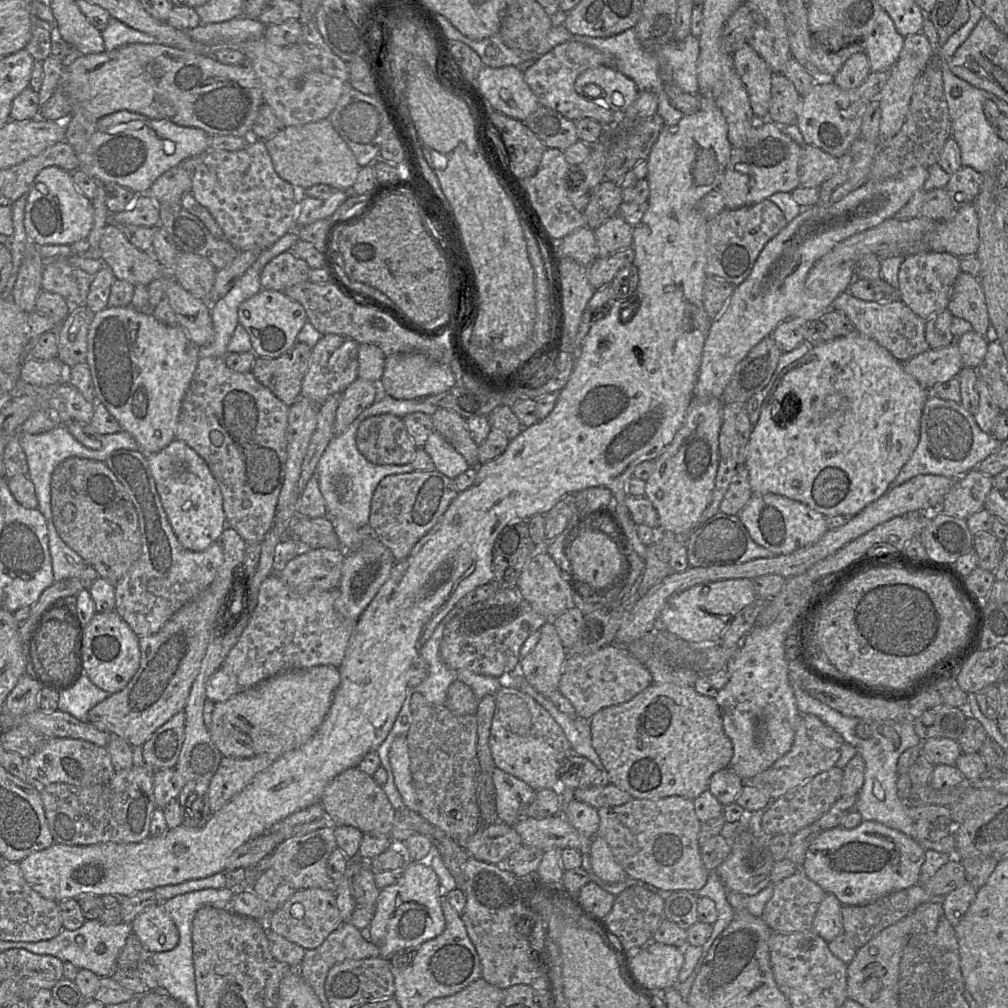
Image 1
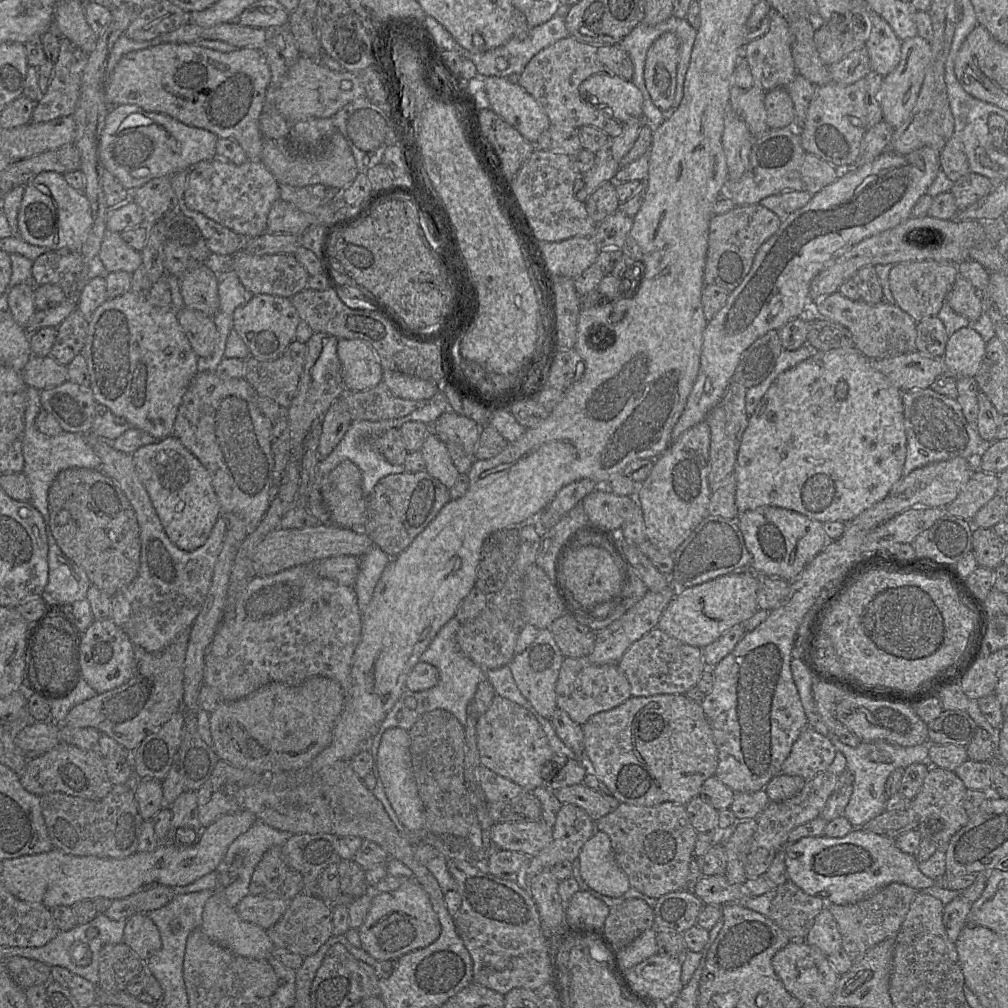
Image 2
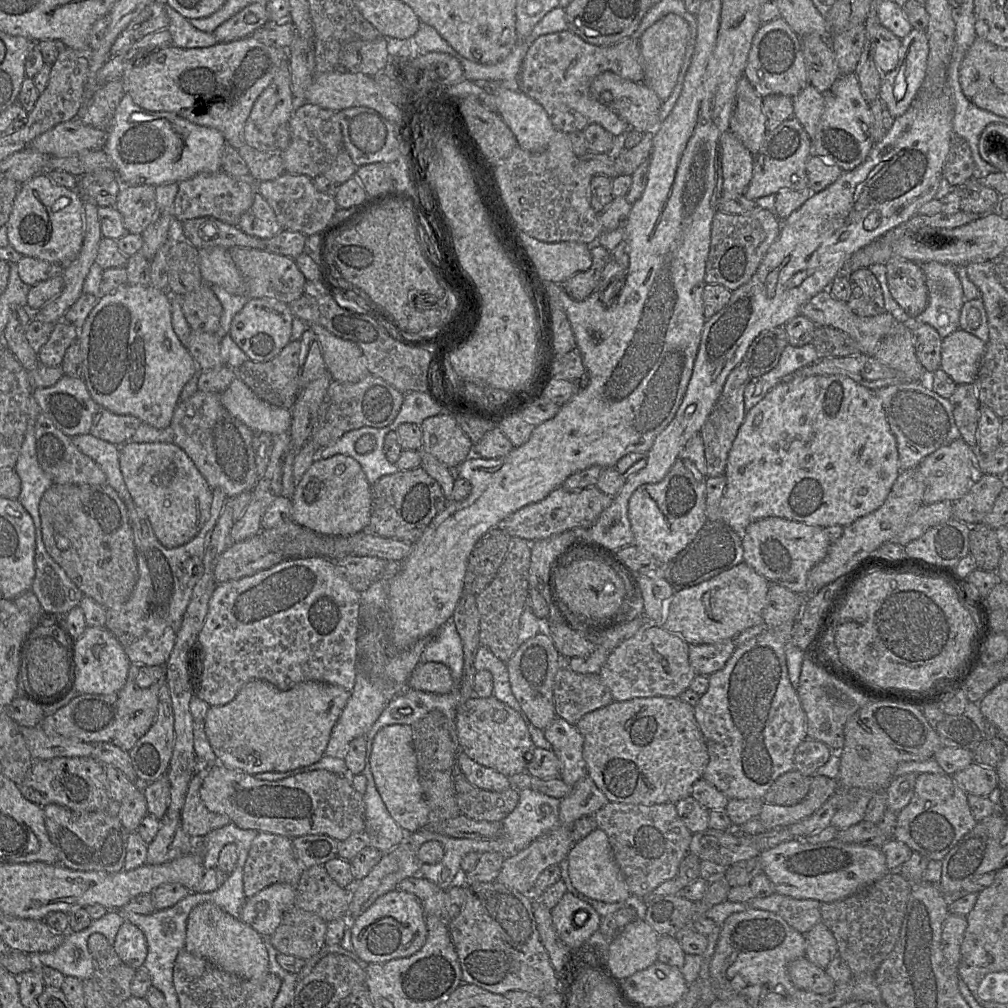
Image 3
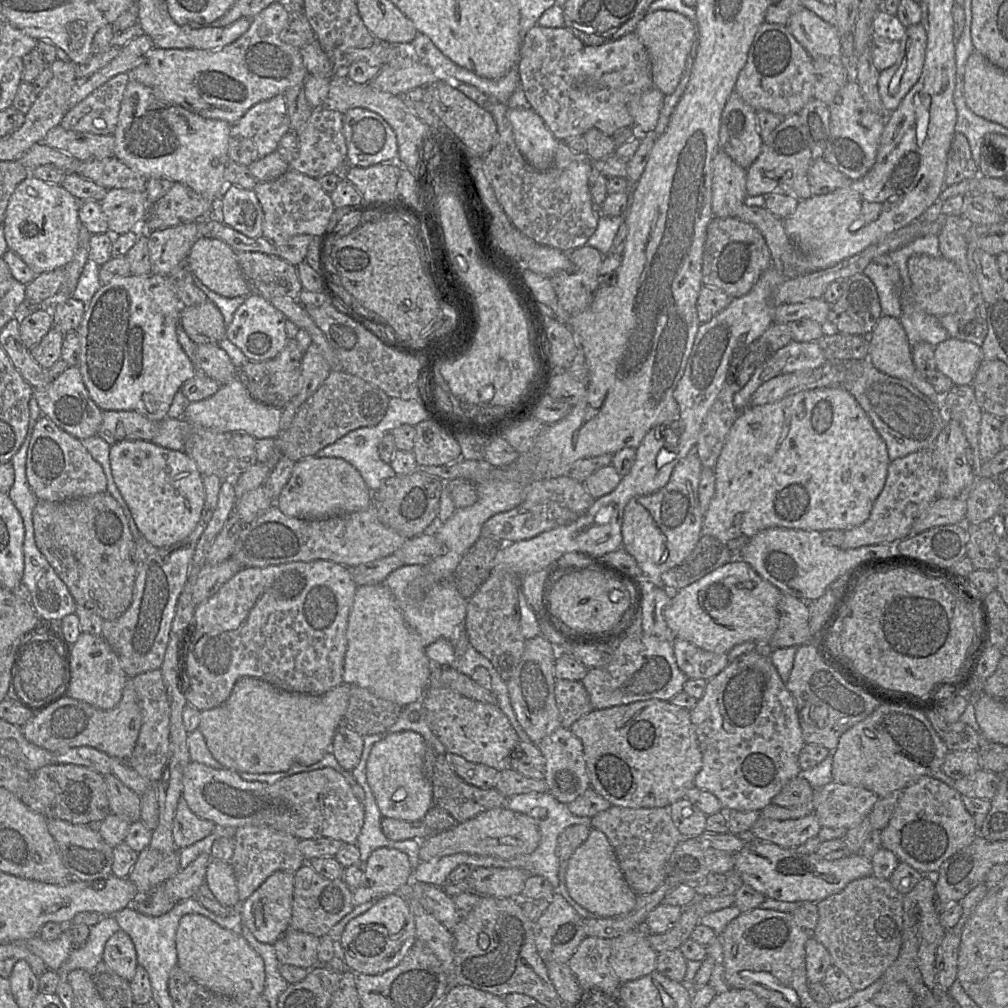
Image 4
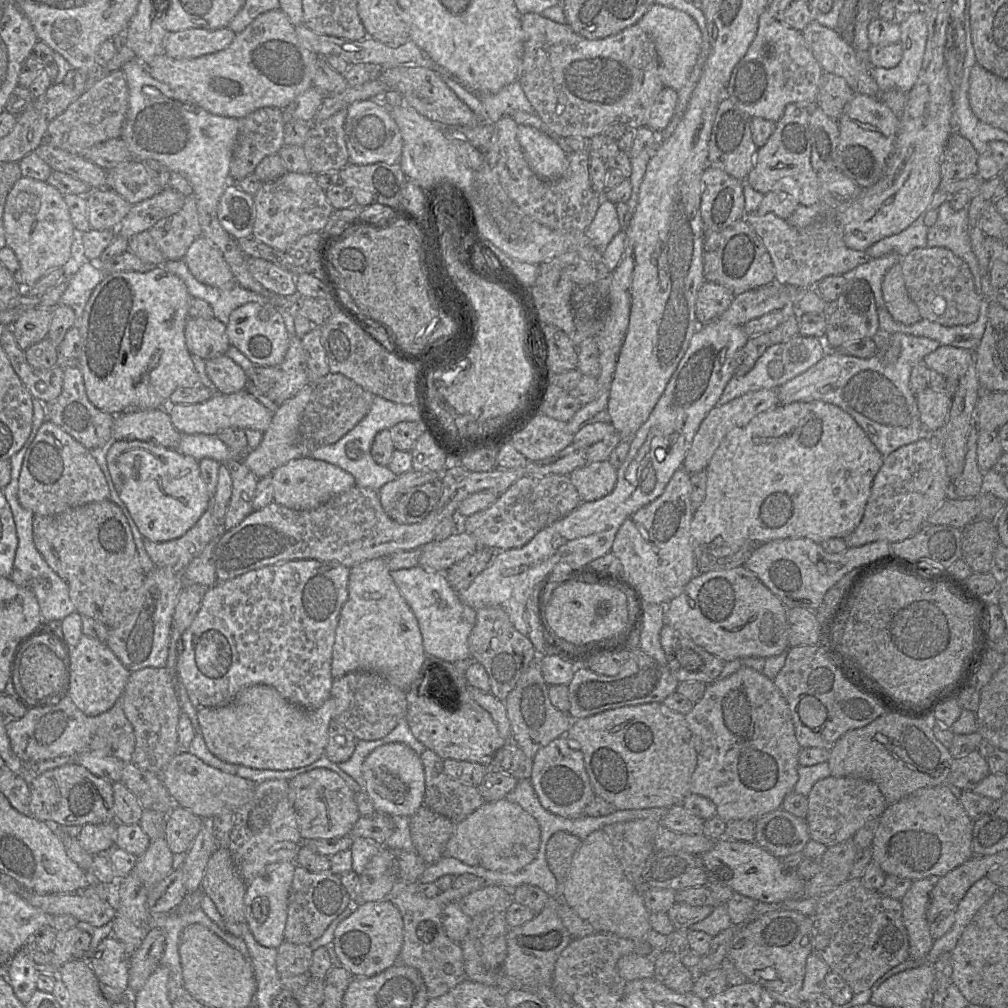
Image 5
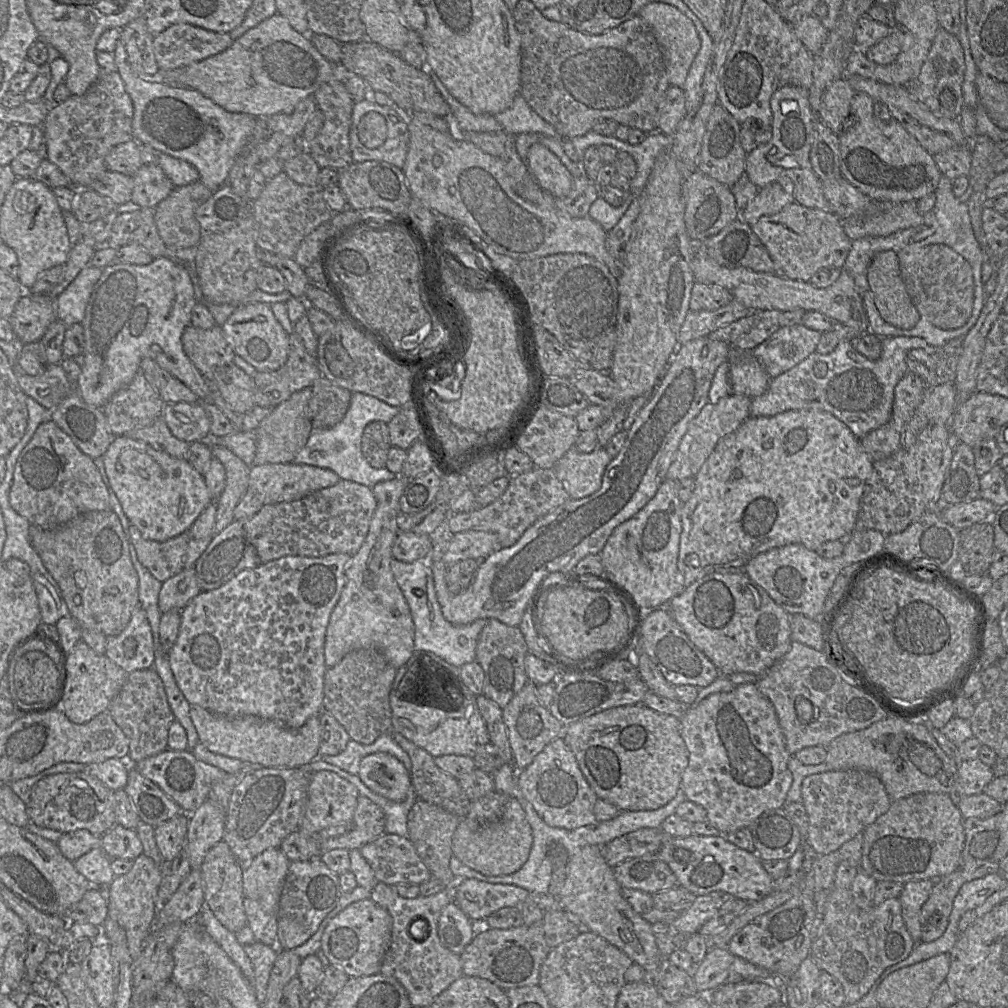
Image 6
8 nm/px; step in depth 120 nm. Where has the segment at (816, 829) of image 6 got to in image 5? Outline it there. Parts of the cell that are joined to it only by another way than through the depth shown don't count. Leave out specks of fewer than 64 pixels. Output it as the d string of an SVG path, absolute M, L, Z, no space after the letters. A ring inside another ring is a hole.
M829 776L819 780L807 799L806 821L810 839L828 848L852 838L867 821L880 817L887 807L878 786L872 781L858 777Z

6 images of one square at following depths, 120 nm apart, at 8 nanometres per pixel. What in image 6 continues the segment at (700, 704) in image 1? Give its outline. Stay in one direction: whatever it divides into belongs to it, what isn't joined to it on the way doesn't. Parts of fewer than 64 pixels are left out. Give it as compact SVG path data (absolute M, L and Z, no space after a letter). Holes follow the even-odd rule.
M644 704L619 706L596 713L565 727L561 737L575 755L582 774L598 799L616 806L620 812L652 811L667 805L674 799L681 787L682 776L689 763L689 751L681 735L681 719L670 714L652 710Z

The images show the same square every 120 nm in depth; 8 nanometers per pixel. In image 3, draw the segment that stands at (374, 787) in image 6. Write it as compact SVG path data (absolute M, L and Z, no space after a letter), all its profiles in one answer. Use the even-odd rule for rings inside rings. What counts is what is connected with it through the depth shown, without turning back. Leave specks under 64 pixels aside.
M390 725L381 729L372 743L370 767L377 791L394 821L407 834L424 829L429 823L429 808L419 780L412 727Z

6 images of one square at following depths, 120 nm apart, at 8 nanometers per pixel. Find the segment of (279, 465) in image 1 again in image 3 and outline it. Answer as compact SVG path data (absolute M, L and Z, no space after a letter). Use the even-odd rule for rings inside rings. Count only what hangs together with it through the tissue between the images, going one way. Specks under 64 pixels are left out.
M197 390L190 398L178 403L169 426L173 430L173 442L190 457L209 486L221 489L228 498L233 498L244 491L252 491L258 481L252 445L254 432L229 413L221 403L220 394Z

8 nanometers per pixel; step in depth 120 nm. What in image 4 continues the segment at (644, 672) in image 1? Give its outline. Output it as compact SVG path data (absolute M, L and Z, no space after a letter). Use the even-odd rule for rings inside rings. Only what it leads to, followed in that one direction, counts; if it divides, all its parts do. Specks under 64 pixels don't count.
M556 680L555 699L561 715L561 726L566 729L594 710L581 681Z

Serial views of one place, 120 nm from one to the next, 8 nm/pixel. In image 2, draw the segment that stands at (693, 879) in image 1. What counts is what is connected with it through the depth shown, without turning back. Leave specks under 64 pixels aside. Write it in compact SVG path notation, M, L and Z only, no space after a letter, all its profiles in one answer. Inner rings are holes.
M672 802L645 807L621 803L614 811L596 822L596 830L605 832L610 840L618 865L628 876L630 886L651 898L679 890L689 890L690 862L698 838L685 805Z

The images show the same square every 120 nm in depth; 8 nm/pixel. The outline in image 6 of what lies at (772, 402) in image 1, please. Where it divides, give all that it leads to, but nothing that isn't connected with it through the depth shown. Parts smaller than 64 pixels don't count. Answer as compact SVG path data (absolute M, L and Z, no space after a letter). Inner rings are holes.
M791 410L769 417L749 417L734 432L724 436L695 476L695 488L681 511L682 531L677 566L683 576L683 585L689 587L695 581L712 573L745 573L748 562L758 554L789 544L801 544L816 551L823 543L846 540L856 529L865 485L874 470L874 462L863 449L860 439L839 419L821 410Z

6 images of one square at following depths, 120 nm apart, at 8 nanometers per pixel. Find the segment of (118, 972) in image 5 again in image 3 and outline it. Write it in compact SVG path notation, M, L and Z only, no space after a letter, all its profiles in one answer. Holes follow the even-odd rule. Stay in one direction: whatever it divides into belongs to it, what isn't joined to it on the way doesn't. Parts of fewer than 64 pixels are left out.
M125 920L118 930L113 948L127 966L135 970L142 968L148 949L145 935L136 925Z

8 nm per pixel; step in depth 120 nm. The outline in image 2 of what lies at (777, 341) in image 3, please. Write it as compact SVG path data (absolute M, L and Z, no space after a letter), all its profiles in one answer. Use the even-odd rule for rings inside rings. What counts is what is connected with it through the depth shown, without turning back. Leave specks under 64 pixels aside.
M778 331L767 332L743 352L732 381L747 389L760 384L774 369L782 350Z

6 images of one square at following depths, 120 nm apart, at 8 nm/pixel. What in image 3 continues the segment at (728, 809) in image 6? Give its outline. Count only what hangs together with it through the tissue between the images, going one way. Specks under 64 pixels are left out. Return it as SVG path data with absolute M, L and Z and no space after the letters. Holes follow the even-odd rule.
M787 621L736 647L725 666L709 676L708 689L694 708L709 755L702 779L729 799L763 799L781 775L794 770L795 751L807 738L805 712L790 682L785 655L794 631L794 621Z

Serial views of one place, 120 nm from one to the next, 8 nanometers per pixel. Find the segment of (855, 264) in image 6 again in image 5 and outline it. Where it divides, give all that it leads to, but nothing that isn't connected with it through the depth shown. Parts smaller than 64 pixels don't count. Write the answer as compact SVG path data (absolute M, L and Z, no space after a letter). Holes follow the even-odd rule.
M890 253L879 258L873 258L869 261L858 265L849 274L849 278L866 280L876 298L880 308L885 307L882 295L882 281L887 271L900 261L900 257L896 253Z

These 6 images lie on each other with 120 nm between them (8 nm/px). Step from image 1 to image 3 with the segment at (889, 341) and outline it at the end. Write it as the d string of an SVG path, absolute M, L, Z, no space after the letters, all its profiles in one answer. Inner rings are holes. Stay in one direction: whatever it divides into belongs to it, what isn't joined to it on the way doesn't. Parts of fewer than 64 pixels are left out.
M828 289L811 298L810 301L801 308L800 314L808 317L817 326L829 326L846 332L856 341L860 352L868 356L874 356L879 348L879 343L897 322L896 319L886 311L875 316L858 316L847 306L846 302L836 299Z

